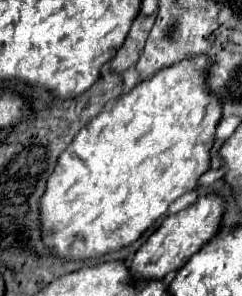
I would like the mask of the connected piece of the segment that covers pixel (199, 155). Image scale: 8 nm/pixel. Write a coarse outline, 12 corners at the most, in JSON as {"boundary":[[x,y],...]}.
{"boundary":[[209,55],[113,101],[61,153],[45,245],[137,241],[209,169]]}

